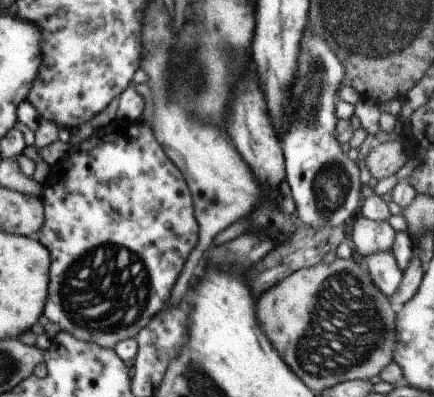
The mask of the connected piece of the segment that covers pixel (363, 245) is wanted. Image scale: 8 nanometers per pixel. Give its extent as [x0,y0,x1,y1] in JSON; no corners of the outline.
[352,214,396,259]

